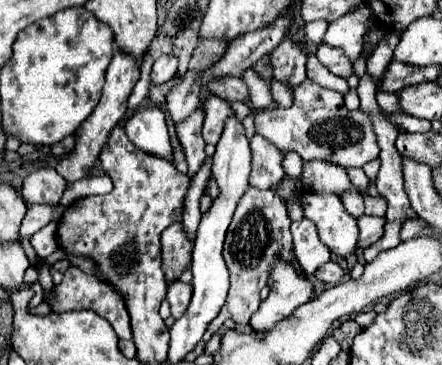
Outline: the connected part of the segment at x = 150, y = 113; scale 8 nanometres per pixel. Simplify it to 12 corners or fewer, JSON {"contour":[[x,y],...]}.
{"contour":[[145,106],[125,132],[139,150],[171,156],[165,114]]}

